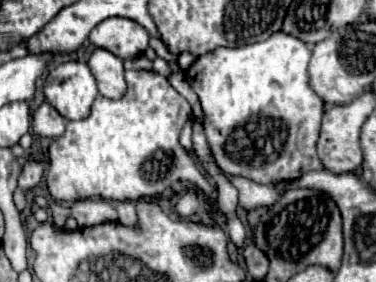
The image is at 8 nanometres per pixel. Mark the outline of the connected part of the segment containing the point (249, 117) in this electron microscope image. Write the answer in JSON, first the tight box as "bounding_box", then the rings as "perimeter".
{"bounding_box":[186,32,324,184],"perimeter":[[[274,32],[268,40],[264,42],[256,42],[256,44],[250,44],[250,46],[242,46],[242,48],[218,48],[210,54],[204,54],[200,56],[186,72],[186,80],[190,82],[190,86],[194,88],[194,92],[198,94],[200,102],[202,102],[202,110],[204,110],[204,132],[206,132],[206,138],[208,138],[208,144],[210,144],[210,150],[216,158],[216,164],[226,172],[226,174],[236,174],[236,176],[244,176],[248,180],[254,180],[258,184],[276,184],[280,180],[296,180],[300,178],[302,174],[306,172],[312,172],[312,170],[324,170],[318,154],[316,154],[316,142],[318,142],[318,134],[320,134],[320,120],[322,120],[322,114],[324,114],[324,100],[314,94],[312,86],[310,86],[310,80],[308,80],[308,62],[310,62],[310,48],[294,38],[292,34],[286,34],[286,32]]]}

